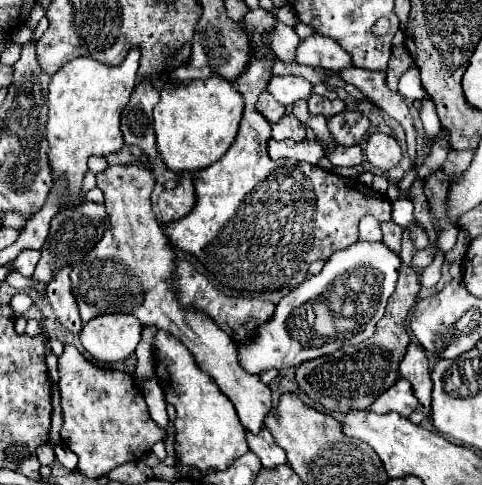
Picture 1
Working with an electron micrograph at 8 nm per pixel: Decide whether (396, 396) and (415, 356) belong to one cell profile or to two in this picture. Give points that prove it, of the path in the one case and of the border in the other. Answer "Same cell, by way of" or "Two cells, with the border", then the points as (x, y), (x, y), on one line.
Two cells, with the border (401, 377), (406, 378), (406, 380), (409, 380), (410, 384), (412, 384), (412, 388), (414, 389), (416, 398), (418, 398), (417, 409)

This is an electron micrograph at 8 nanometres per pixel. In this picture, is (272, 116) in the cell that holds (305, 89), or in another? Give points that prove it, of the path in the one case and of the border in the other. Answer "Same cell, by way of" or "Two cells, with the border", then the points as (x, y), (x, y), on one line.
Two cells, with the border (266, 89), (269, 92), (269, 95), (272, 95), (273, 99), (277, 100), (277, 103), (283, 104), (286, 107)

